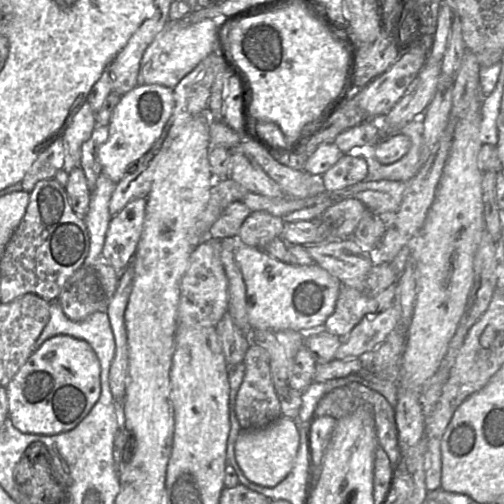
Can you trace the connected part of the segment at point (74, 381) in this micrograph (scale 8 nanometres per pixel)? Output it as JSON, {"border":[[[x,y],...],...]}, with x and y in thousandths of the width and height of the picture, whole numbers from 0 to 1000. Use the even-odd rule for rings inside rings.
{"border":[[[109,665],[69,692],[12,766],[16,827],[50,861],[111,863],[149,849],[192,798],[198,720],[167,675]]]}

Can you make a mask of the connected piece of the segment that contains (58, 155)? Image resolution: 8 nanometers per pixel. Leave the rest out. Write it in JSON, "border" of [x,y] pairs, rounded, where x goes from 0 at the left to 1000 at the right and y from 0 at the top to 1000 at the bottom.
{"border":[[[123,272],[85,298],[42,359],[48,379],[60,383],[71,363],[107,353],[115,337],[131,333],[131,302]]]}

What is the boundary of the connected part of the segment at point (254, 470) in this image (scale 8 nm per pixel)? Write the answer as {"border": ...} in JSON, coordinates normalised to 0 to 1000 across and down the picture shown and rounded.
{"border":[[[562,825],[522,849],[478,851],[464,887],[468,917],[496,956],[522,966],[544,966],[575,938],[593,873],[585,833]]]}

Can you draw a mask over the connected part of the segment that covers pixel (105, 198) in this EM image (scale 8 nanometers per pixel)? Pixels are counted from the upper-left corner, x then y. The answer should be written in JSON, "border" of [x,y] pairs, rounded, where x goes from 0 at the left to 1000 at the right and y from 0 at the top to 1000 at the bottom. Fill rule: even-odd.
{"border":[[[202,341],[181,381],[175,419],[165,431],[177,470],[177,498],[167,516],[167,530],[185,534],[188,518],[202,510],[210,460],[222,433],[216,403],[230,365]]]}

